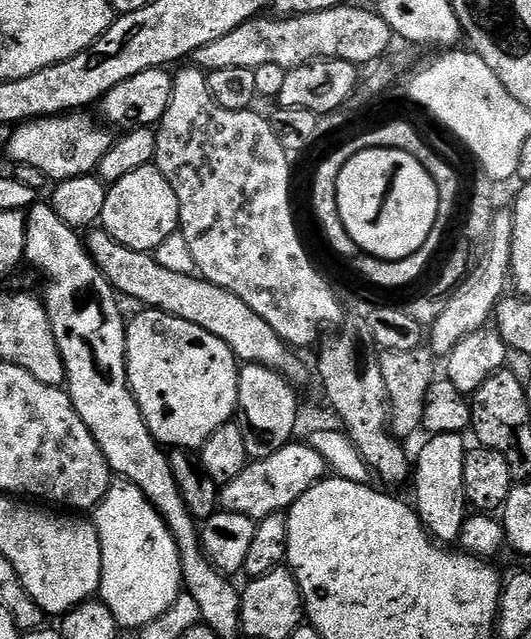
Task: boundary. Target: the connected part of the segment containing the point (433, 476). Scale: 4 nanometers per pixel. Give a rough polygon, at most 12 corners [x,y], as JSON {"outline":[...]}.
{"outline":[[461,433],[427,436],[413,508],[439,543],[468,516]]}

